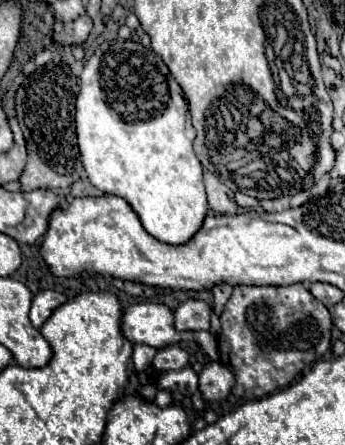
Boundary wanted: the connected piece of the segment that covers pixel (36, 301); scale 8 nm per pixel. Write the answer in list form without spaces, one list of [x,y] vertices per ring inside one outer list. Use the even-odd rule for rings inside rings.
[[[47,289],[47,291],[37,293],[37,295],[33,297],[33,305],[31,305],[31,313],[29,313],[31,323],[39,329],[39,327],[49,319],[49,315],[51,315],[59,305],[63,305],[65,301],[67,301],[65,295],[53,291],[53,289]]]

